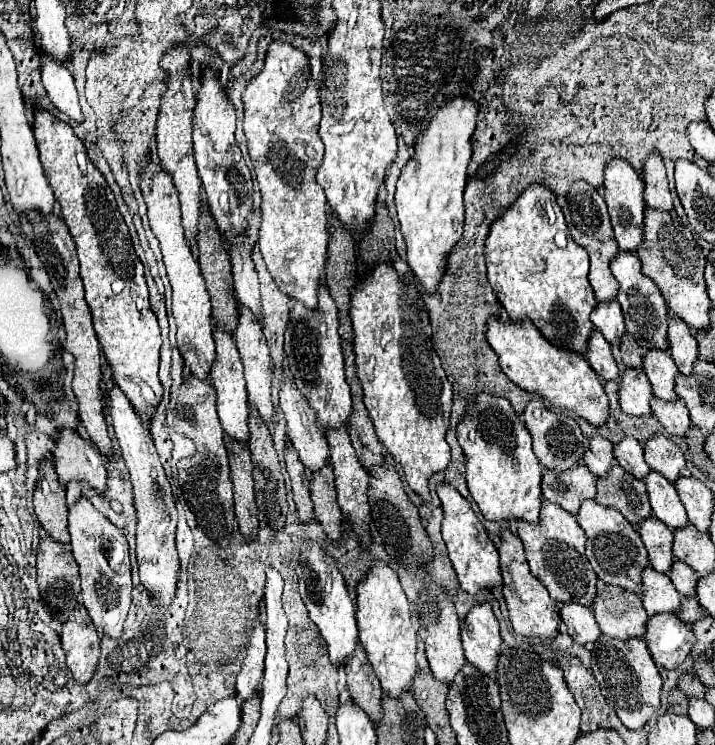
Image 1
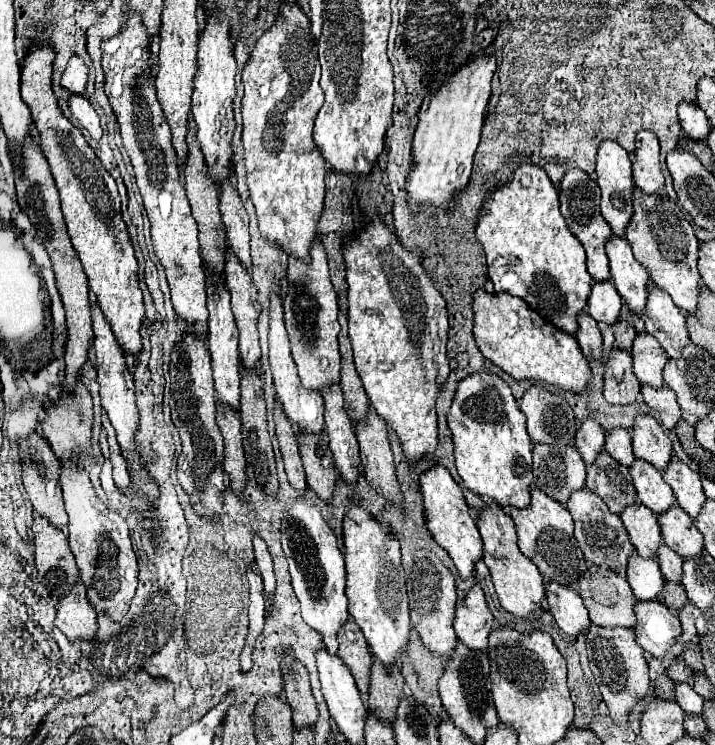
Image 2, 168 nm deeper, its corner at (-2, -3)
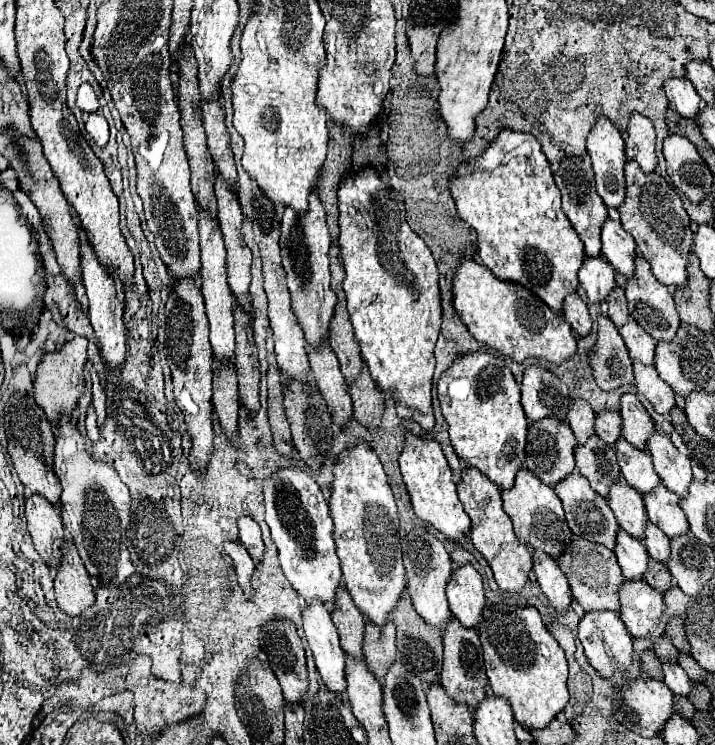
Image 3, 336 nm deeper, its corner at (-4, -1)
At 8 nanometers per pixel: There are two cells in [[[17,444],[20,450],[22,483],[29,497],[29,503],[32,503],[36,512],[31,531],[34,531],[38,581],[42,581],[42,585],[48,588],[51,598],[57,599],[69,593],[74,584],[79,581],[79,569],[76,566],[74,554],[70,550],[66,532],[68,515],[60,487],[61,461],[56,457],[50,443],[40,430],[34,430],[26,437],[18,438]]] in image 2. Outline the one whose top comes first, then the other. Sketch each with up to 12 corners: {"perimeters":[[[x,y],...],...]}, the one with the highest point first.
{"perimeters":[[[40,430],[18,438],[34,511],[66,530],[61,461]],[[37,512],[31,525],[38,581],[51,598],[79,581],[67,532]]]}

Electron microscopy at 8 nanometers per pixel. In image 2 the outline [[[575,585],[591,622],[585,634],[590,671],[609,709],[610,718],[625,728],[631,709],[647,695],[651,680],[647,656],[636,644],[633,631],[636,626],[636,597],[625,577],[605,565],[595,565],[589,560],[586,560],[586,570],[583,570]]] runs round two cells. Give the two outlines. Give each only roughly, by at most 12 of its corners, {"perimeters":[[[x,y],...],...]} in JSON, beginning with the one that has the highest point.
{"perimeters":[[[586,560],[575,581],[591,624],[636,626],[625,577]],[[591,624],[590,671],[625,728],[650,687],[629,627]]]}

